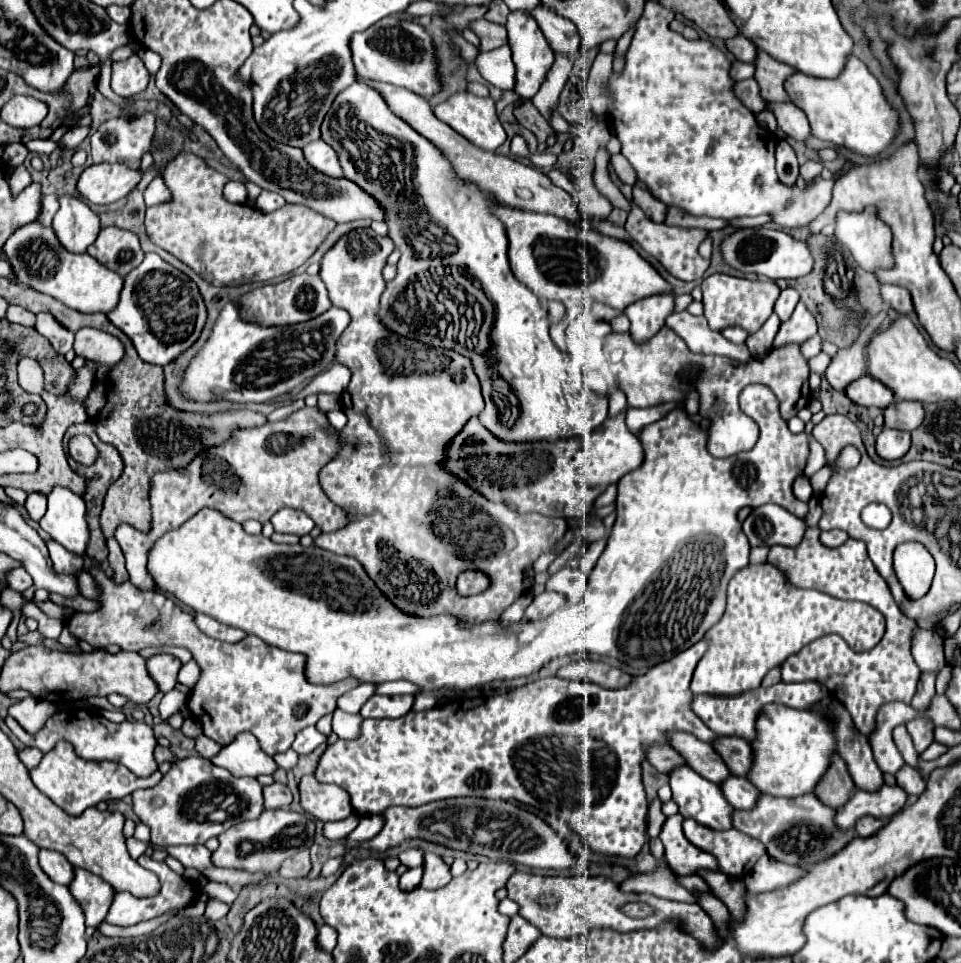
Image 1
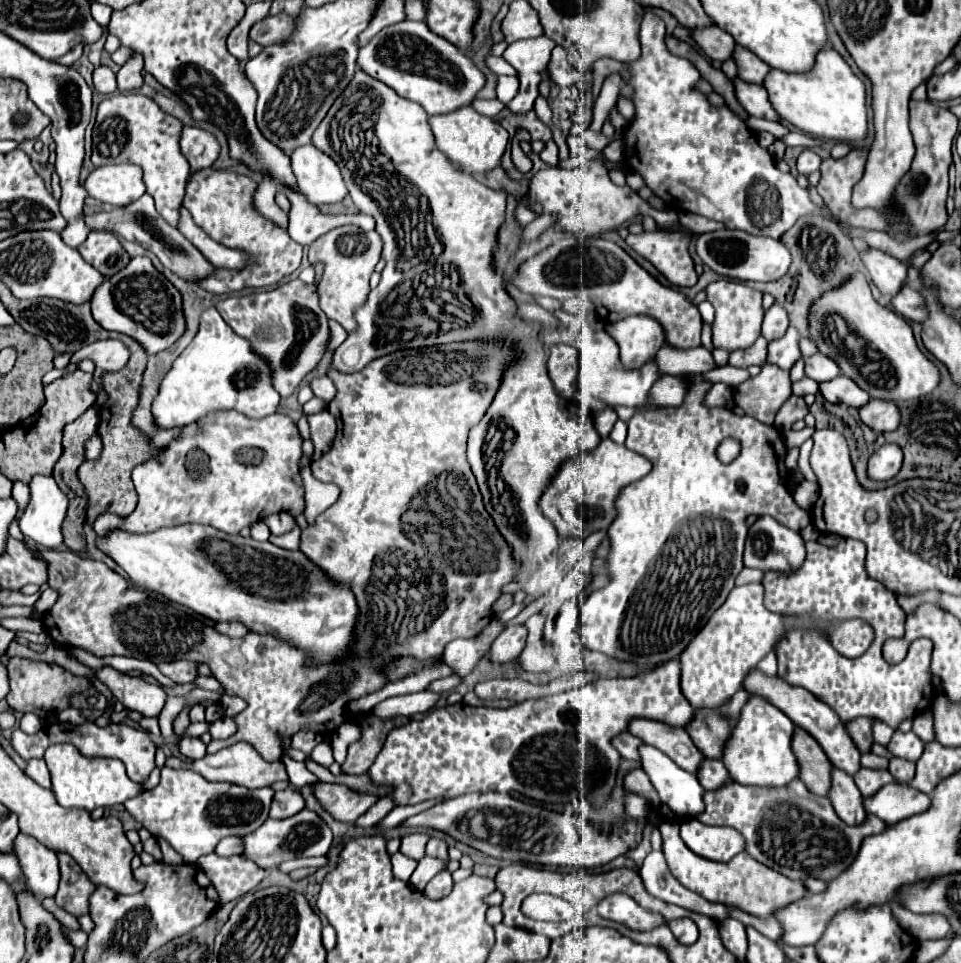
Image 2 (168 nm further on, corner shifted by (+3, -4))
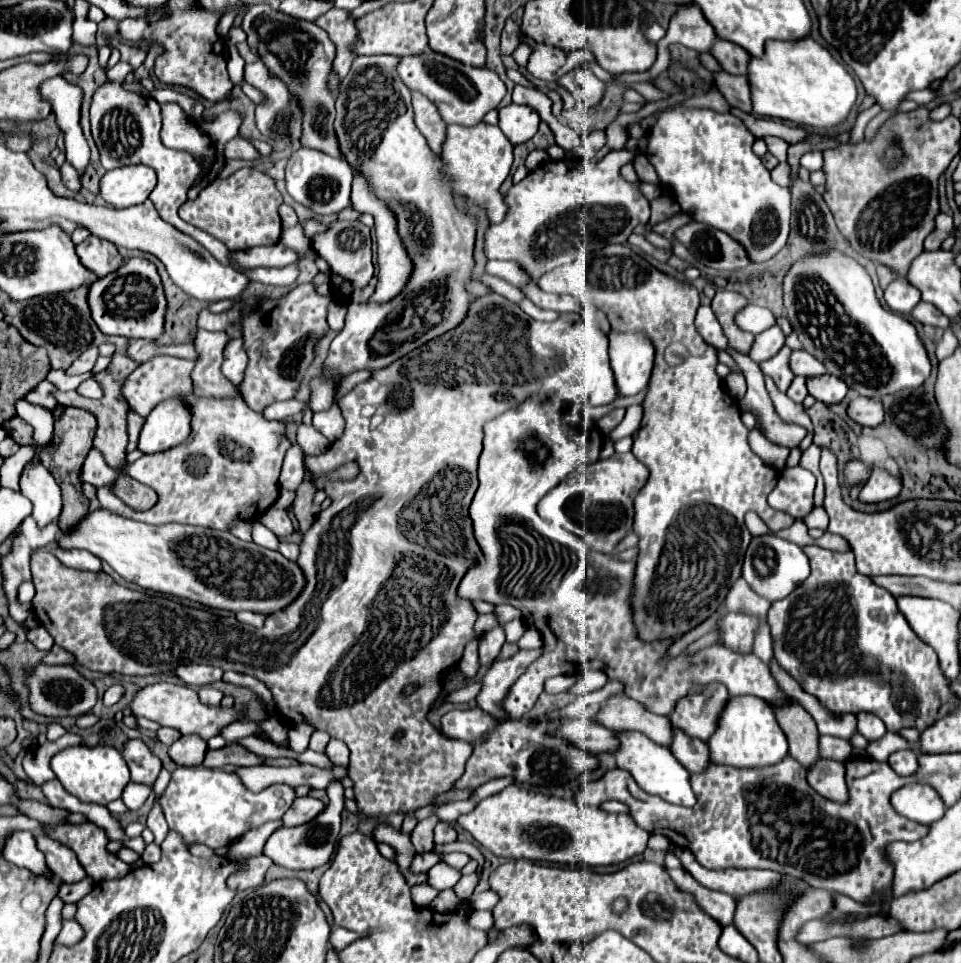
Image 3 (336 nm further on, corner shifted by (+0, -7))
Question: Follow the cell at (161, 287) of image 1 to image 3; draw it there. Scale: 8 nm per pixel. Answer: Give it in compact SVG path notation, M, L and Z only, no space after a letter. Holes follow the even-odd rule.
M130 258L124 262L124 268L98 278L88 292L88 304L96 326L104 334L146 340L158 340L164 334L168 300L156 266L146 258Z

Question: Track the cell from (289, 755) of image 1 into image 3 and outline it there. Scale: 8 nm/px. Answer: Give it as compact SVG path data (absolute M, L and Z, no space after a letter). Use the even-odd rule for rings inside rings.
M300 724L300 726L292 726L290 732L288 732L288 738L290 738L290 748L296 752L296 754L302 754L308 750L308 740L312 736L314 728L310 724Z

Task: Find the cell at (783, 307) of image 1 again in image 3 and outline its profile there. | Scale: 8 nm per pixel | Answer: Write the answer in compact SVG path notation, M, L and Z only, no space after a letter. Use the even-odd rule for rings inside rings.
M778 324L770 326L768 330L764 330L756 336L756 342L750 350L750 358L756 360L758 364L772 358L784 346L784 340L786 340L786 334L782 332L782 328Z

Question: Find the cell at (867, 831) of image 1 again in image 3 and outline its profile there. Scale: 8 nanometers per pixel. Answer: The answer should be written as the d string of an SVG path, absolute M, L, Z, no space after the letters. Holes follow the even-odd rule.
M818 760L808 770L808 784L824 798L846 804L848 802L848 788L846 788L846 772L844 762L834 760Z

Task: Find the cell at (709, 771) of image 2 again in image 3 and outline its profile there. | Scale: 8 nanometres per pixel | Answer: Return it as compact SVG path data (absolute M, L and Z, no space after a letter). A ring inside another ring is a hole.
M674 730L674 742L670 750L690 774L702 774L708 770L710 750L704 742L694 740L680 730Z

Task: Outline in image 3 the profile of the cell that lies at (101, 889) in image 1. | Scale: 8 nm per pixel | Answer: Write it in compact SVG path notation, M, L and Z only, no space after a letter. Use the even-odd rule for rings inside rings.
M44 834L36 836L36 842L38 842L38 848L46 856L48 868L52 868L52 872L60 880L64 880L66 884L74 884L74 882L80 882L86 878L84 868L80 866L76 854L68 846L60 844L60 842L52 840L50 836L44 836Z

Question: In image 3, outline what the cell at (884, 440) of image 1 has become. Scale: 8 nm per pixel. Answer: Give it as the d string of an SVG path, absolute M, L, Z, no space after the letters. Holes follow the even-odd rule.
M876 468L876 470L872 470L872 474L858 498L862 502L882 502L882 500L896 498L900 494L900 488L902 488L900 476L894 476L884 468Z

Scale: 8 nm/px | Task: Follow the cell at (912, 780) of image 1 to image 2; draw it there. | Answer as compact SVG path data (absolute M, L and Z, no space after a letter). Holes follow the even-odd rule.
M893 757L889 759L889 771L899 783L909 783L915 775L915 763L901 757Z

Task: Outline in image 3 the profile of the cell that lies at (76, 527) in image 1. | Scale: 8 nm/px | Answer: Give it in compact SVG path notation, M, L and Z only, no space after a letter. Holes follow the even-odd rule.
M42 464L24 468L20 490L32 502L32 518L36 524L48 526L56 522L62 512L62 494L58 482Z

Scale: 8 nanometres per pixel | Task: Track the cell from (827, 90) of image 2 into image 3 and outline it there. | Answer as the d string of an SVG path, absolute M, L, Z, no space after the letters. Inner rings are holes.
M812 38L796 42L768 40L764 56L752 58L748 66L748 82L754 114L790 120L814 130L826 130L846 122L858 96L856 82L848 70Z

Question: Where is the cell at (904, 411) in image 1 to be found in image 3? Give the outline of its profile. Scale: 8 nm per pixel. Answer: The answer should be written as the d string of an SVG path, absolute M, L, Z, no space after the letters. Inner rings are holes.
M854 398L848 406L848 416L858 422L860 426L870 426L876 428L884 422L884 406L880 400L868 400L868 398Z

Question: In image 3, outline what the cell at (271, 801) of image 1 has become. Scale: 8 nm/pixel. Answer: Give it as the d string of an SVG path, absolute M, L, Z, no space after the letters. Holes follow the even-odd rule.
M310 796L296 798L292 802L292 806L288 808L288 812L282 816L282 826L300 826L300 824L306 824L314 816L318 816L322 808L324 808L324 802L320 802L316 798L310 798Z

